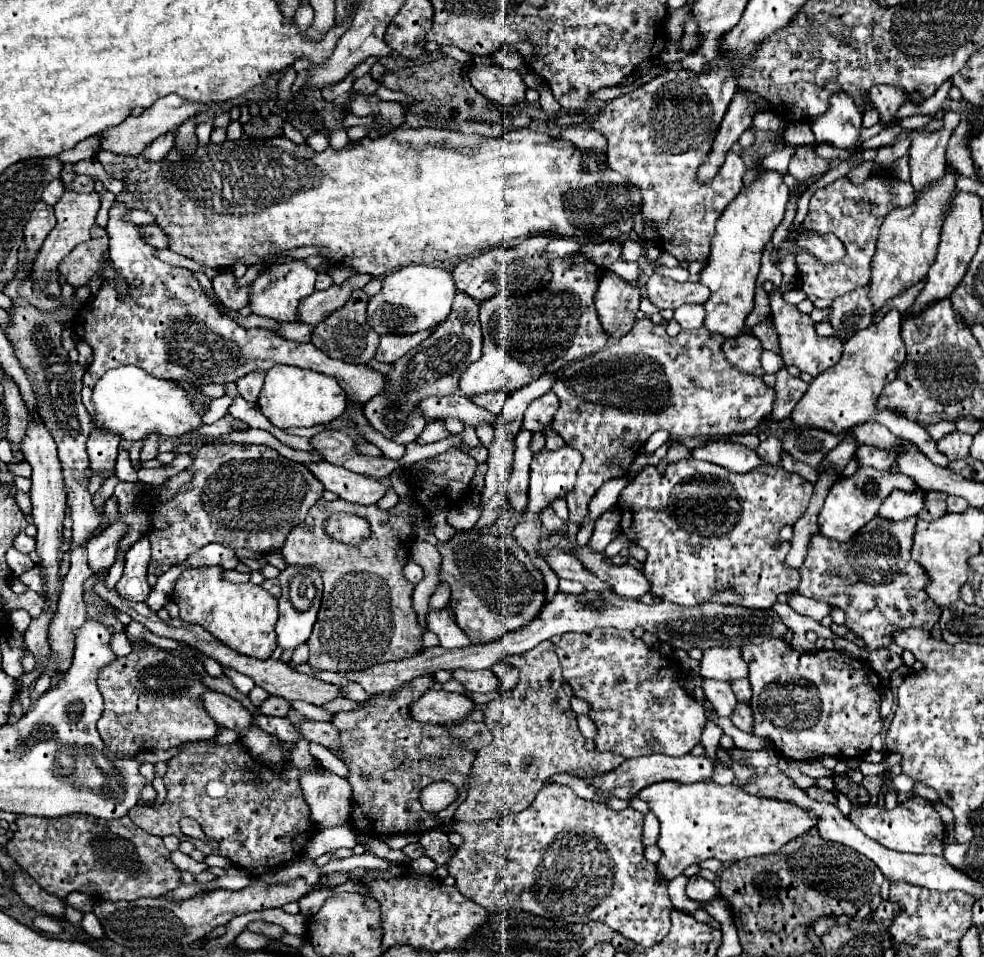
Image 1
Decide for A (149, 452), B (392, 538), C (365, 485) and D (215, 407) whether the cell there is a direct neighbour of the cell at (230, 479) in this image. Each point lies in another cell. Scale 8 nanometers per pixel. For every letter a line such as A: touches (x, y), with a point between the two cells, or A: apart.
A: apart
B: touches (301, 522)
C: touches (316, 477)
D: apart

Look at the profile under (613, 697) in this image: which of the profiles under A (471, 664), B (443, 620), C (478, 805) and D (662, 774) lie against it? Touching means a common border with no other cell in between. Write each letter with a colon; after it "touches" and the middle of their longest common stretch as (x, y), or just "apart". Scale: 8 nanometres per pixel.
A: touches (599, 627)
B: apart
C: touches (561, 671)
D: touches (659, 753)

